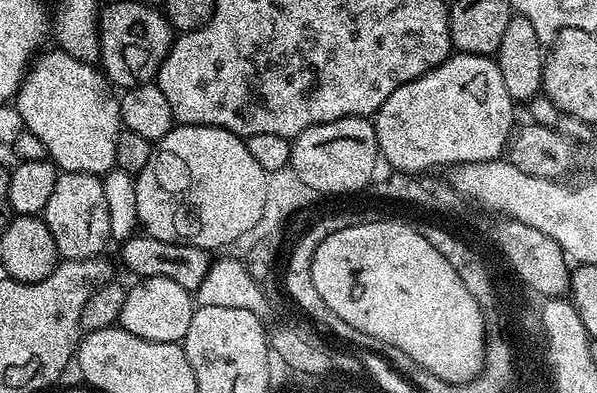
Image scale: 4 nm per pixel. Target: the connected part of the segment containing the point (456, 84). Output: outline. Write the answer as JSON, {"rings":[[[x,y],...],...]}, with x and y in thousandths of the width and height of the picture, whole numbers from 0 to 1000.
{"rings":[[[754,137],[752,148],[744,150],[724,181],[702,193],[695,206],[668,216],[668,226],[662,226],[662,237],[655,237],[655,247],[648,247],[648,257],[642,257],[642,267],[623,305],[625,326],[631,341],[631,379],[637,402],[647,417],[662,427],[680,427],[687,440],[710,440],[709,435],[715,433],[717,425],[735,425],[742,415],[745,415],[744,420],[801,415],[802,410],[822,410],[824,405],[841,402],[843,387],[848,382],[856,351],[856,336],[863,323],[863,310],[859,313],[859,272],[863,272],[863,254],[849,237],[849,216],[843,216],[843,186],[836,186],[831,158],[821,142]]]}

